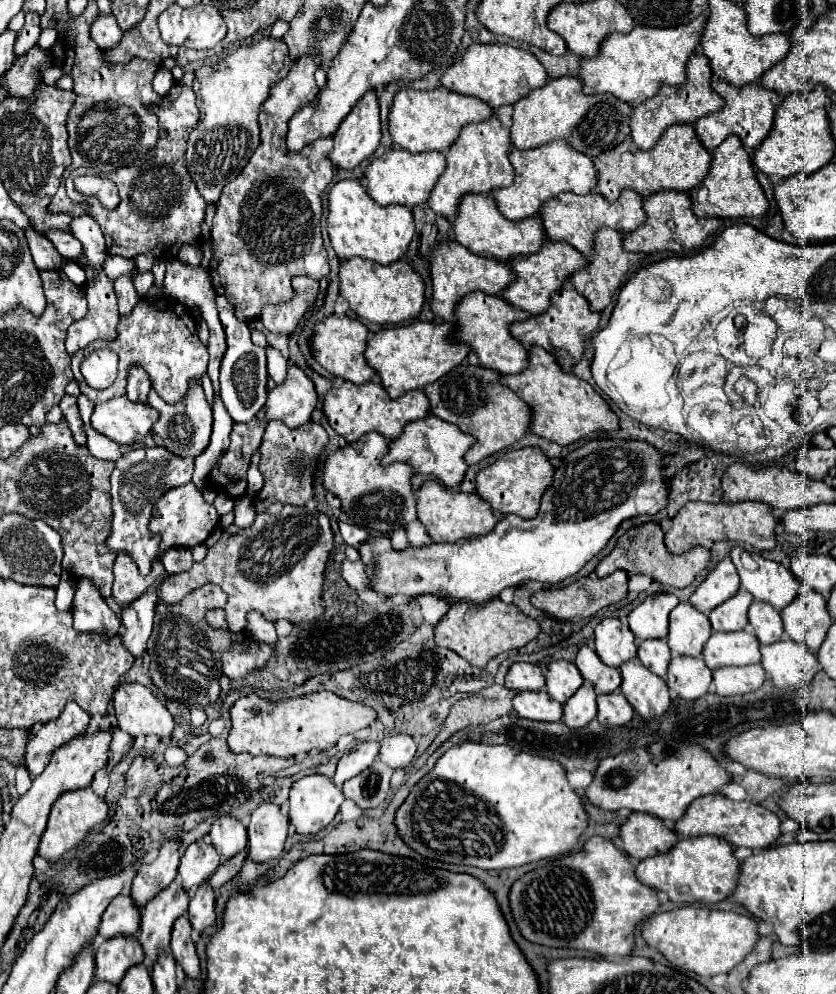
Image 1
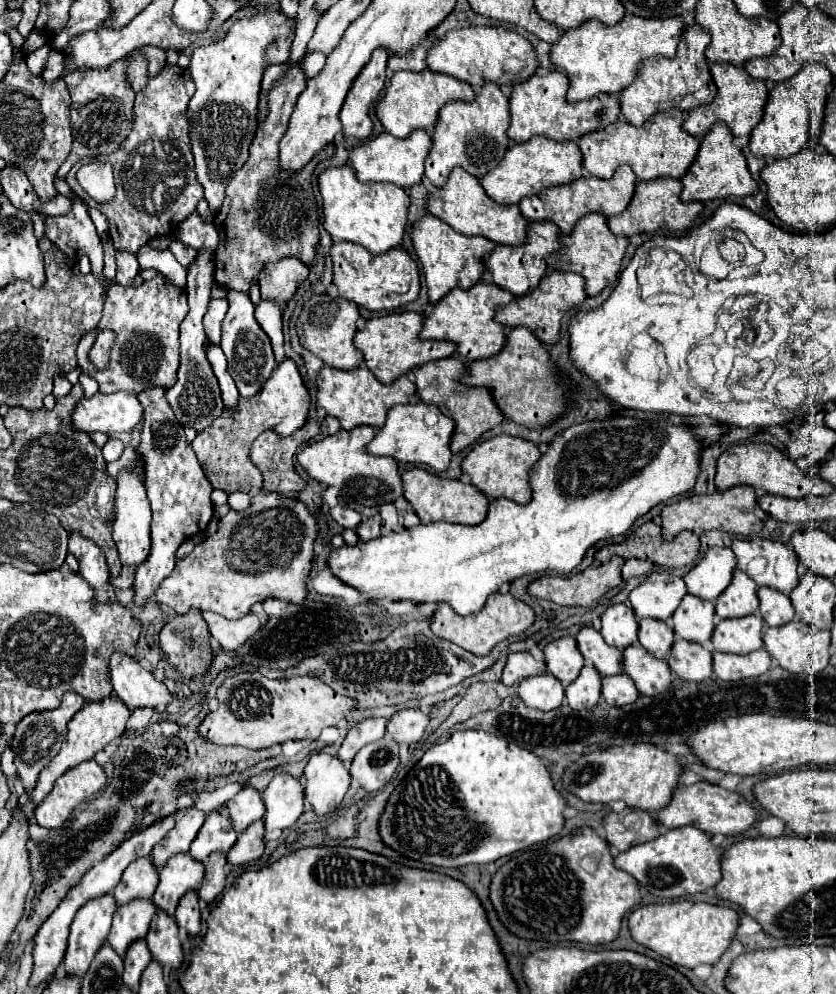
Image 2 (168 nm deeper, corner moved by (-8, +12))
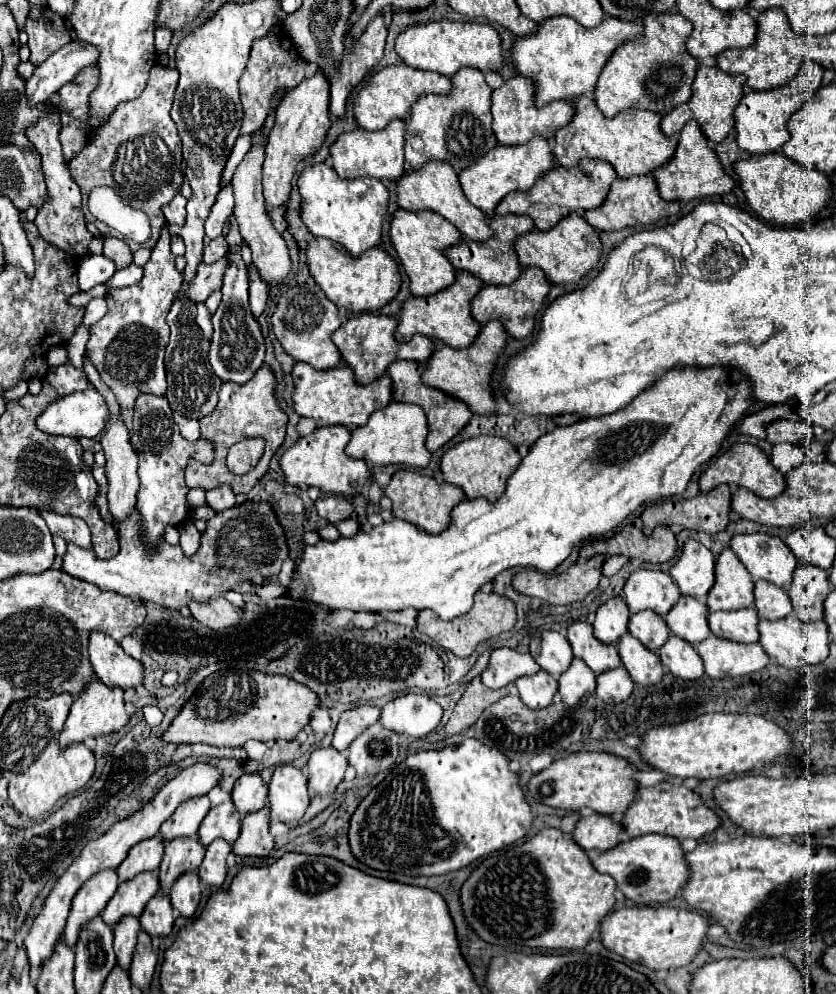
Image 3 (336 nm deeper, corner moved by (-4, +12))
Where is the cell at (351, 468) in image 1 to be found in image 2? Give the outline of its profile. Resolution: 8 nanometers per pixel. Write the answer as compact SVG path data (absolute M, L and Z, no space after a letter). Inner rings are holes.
M360 426L352 430L340 430L334 436L326 436L308 444L300 454L298 462L306 468L306 472L322 482L324 486L334 486L340 490L340 504L342 506L382 506L386 502L396 502L404 498L402 476L398 472L398 460L392 456L372 456L368 454L368 444L374 440L376 430L372 426Z

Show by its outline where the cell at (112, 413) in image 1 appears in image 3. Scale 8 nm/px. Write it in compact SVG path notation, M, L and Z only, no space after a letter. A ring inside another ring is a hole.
M94 388L72 392L48 404L36 418L36 428L52 436L96 438L106 424L106 404Z

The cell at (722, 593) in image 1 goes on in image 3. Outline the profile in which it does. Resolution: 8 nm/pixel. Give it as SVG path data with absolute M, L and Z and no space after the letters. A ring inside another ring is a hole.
M686 540L682 544L678 562L670 568L670 576L682 594L704 598L714 584L714 562L716 556L704 544Z

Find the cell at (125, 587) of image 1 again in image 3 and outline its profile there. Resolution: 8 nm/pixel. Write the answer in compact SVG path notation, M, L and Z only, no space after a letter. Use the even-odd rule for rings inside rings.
M84 354L84 372L90 380L90 384L94 386L94 390L104 398L106 406L108 406L108 422L106 428L100 436L100 444L102 444L102 452L106 456L106 476L108 476L108 506L114 518L124 520L124 516L128 516L128 512L132 512L132 508L136 506L136 492L138 492L138 474L136 474L136 466L138 466L138 456L128 440L128 430L120 418L120 408L118 402L114 398L114 394L110 392L110 388L102 382L100 374L96 368L92 368L92 362L88 358L88 354Z

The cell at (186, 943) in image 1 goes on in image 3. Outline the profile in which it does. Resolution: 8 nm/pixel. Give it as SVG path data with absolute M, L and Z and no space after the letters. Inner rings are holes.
M184 872L170 888L172 906L184 916L190 918L200 902L200 878L198 872Z

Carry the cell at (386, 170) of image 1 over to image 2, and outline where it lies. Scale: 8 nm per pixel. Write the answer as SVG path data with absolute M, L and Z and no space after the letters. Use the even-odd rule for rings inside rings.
M424 130L412 132L408 138L394 138L392 134L380 134L350 152L350 166L356 170L356 178L364 184L390 182L400 188L412 188L422 182L424 160L432 150L432 138Z

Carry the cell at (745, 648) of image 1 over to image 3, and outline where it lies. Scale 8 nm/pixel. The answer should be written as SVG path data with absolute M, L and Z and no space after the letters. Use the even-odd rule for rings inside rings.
M742 608L732 612L708 614L708 626L718 638L732 642L758 642L758 612L756 608Z

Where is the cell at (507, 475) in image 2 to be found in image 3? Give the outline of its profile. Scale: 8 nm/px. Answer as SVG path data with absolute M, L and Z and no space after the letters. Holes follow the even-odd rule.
M478 436L448 448L440 460L440 472L448 484L460 486L466 498L486 498L488 502L492 502L502 496L506 478L514 472L520 460L520 454L516 452L516 448L512 448L512 444L508 444L508 440L500 440L494 436Z

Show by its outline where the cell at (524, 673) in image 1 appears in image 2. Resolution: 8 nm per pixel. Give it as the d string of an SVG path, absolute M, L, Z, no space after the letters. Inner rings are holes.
M514 652L508 656L508 664L502 674L502 682L506 686L512 686L514 682L520 682L530 676L540 676L546 672L544 660L534 660L530 652Z

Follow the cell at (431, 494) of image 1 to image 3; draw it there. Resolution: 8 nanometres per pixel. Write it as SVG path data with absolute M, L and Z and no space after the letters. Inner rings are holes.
M398 470L390 478L384 490L384 496L392 500L392 512L396 518L406 520L430 534L442 532L450 522L452 508L464 500L464 492L458 486L452 486L448 482L436 482L434 478L420 476L418 472L412 472L412 470Z

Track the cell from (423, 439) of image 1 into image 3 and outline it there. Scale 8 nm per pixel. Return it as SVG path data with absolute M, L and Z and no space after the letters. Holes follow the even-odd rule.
M390 402L386 408L370 414L364 426L352 430L352 438L344 452L348 456L366 460L368 464L404 464L412 468L424 468L430 462L430 452L424 448L424 440L428 436L424 410L416 404L400 404Z

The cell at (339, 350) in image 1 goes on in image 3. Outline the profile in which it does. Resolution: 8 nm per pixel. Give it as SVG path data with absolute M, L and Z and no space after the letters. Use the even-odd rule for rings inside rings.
M298 284L284 290L276 302L276 310L270 320L276 340L296 362L306 362L316 370L336 368L336 364L340 364L340 352L336 352L330 336L338 326L342 326L342 320L338 316L338 308L324 296L320 286Z

